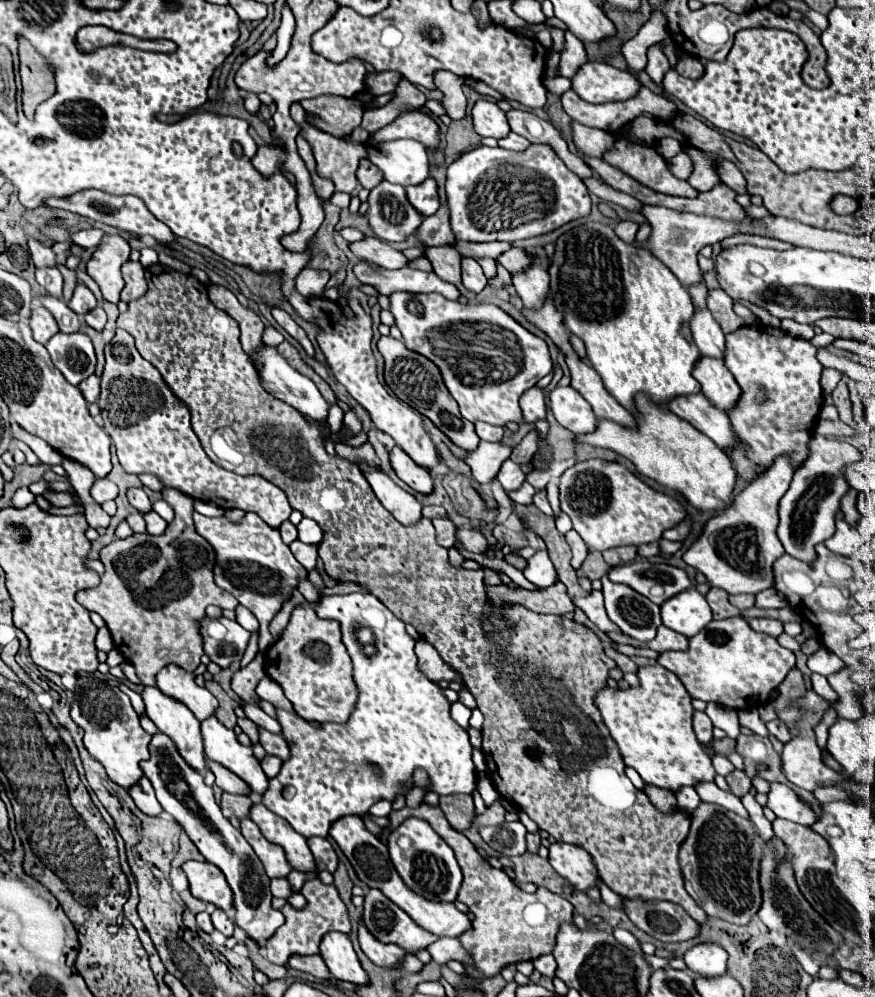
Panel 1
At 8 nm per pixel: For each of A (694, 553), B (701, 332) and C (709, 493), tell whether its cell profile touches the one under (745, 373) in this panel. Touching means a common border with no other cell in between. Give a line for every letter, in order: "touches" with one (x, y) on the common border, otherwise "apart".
A: touches (779, 455)
B: touches (725, 347)
C: touches (734, 468)

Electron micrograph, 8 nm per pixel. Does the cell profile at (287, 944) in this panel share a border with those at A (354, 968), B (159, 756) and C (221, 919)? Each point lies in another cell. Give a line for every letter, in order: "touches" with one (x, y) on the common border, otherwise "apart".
A: touches (326, 933)
B: touches (277, 929)
C: apart

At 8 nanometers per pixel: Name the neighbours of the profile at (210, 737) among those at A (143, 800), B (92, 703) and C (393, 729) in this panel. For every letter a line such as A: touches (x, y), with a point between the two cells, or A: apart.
A: apart
B: apart
C: touches (265, 789)

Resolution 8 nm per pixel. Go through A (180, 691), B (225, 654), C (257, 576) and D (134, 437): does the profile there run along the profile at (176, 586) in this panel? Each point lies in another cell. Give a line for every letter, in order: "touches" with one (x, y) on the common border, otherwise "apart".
A: touches (176, 665)
B: touches (201, 634)
C: touches (215, 560)
D: touches (179, 491)

